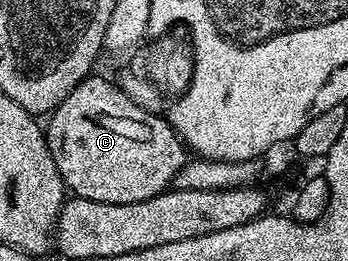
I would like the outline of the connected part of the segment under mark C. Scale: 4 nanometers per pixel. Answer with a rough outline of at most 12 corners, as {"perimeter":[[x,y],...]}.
{"perimeter":[[84,78],[46,122],[75,197],[134,204],[190,161],[167,117]]}

